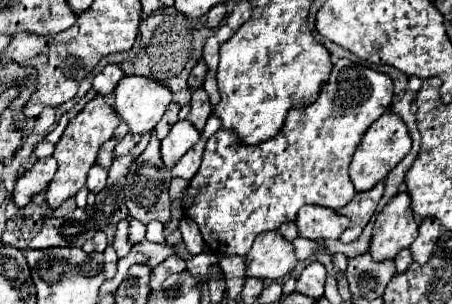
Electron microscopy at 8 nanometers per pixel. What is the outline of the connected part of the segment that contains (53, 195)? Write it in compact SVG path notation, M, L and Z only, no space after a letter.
M97 95L95 99L91 99L79 113L75 119L69 121L67 129L63 131L57 147L55 147L55 161L59 163L59 169L53 177L53 181L49 183L47 191L45 191L45 197L47 197L47 203L49 207L59 207L67 197L73 197L83 185L85 185L85 177L87 177L87 171L89 167L95 163L95 157L97 157L97 151L99 147L111 139L115 127L119 125L119 117L117 113L113 111L113 107L109 105L109 97L103 97L103 95Z

